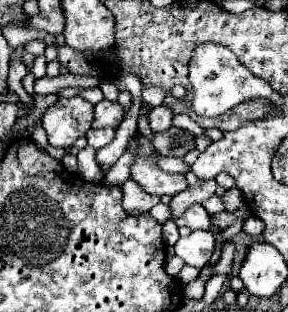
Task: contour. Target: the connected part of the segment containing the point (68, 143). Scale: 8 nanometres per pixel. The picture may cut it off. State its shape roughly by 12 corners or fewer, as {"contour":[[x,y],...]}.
{"contour":[[58,99],[42,115],[48,143],[72,147],[92,125],[94,105]]}

